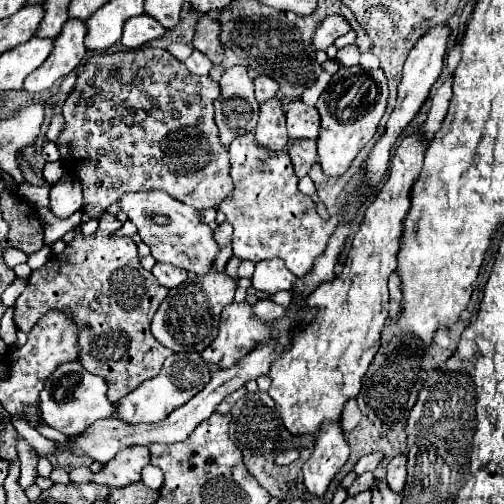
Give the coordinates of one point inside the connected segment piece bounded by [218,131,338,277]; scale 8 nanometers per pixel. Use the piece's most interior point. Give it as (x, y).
(271, 218)

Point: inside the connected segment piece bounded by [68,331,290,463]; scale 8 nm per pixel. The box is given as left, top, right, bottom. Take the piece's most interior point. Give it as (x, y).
(102, 441)

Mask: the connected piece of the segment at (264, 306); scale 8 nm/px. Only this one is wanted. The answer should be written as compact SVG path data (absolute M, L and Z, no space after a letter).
M260 299L256 305L252 305L254 307L254 313L260 317L264 317L266 321L274 321L274 319L278 319L278 317L282 317L284 315L284 307L282 305L276 305L274 301L270 301L270 299Z

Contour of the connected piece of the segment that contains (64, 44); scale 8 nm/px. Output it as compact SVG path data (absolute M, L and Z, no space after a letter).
M68 19L62 27L62 33L54 41L54 49L44 65L40 65L32 75L28 75L24 89L32 93L46 91L54 81L66 77L86 55L86 23L82 19Z

